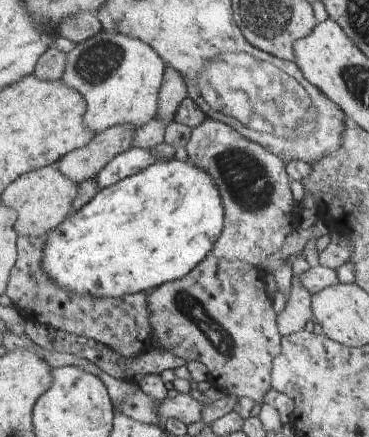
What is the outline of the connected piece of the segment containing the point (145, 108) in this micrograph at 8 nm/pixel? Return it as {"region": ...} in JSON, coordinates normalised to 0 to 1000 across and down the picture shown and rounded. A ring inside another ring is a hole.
{"region":[[[274,71],[230,96],[211,98],[201,112],[179,121],[179,165],[168,174],[168,188],[211,206],[222,224],[233,224],[238,233],[228,270],[233,293],[276,304],[320,286],[382,293],[398,279],[417,275],[428,261],[428,215],[436,215],[450,160],[450,144],[428,128],[428,119],[379,87],[306,71]]]}

